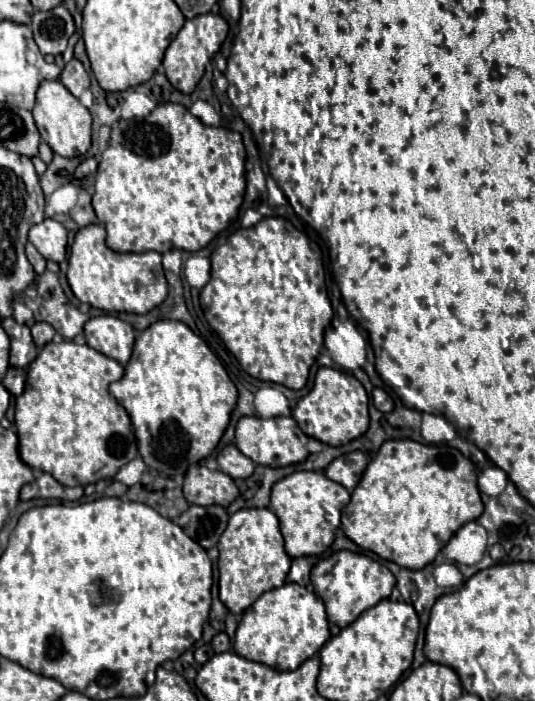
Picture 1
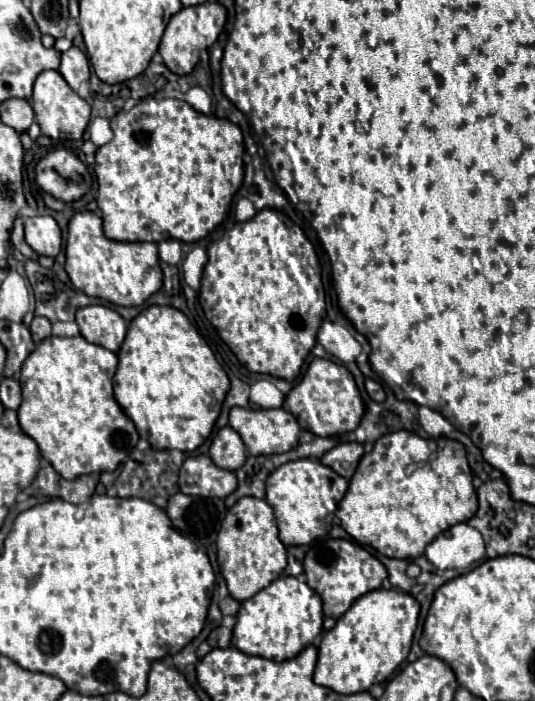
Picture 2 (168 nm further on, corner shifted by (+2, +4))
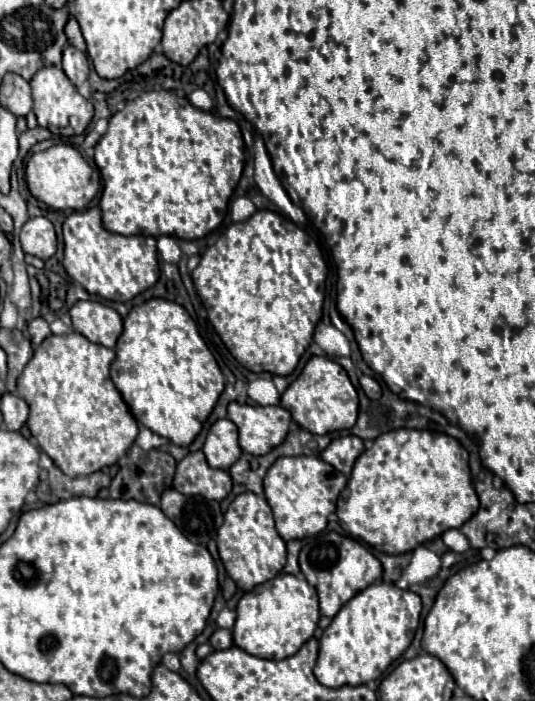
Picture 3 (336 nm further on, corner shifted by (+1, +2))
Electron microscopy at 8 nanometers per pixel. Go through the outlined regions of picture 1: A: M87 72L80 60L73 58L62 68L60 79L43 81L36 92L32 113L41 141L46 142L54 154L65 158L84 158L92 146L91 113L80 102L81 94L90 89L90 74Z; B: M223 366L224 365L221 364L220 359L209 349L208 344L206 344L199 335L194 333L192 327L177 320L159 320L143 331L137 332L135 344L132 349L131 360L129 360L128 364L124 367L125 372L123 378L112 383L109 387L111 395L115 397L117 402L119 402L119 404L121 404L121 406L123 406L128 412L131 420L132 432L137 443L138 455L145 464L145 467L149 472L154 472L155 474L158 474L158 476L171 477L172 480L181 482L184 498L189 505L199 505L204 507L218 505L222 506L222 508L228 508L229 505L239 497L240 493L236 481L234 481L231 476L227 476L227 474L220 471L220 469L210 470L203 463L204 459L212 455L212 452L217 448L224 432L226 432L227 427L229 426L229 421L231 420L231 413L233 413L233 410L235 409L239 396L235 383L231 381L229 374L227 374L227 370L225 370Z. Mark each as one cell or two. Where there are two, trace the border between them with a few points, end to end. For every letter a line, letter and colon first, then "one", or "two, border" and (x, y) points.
A: two, border (60, 79), (63, 85), (79, 99)
B: two, border (202, 462), (193, 465), (184, 475), (182, 482)

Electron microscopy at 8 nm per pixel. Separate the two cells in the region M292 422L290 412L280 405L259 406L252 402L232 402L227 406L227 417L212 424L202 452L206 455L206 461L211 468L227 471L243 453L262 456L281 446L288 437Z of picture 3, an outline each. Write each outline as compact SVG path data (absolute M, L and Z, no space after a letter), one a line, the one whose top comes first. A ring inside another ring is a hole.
M232 402L227 406L227 417L237 427L243 453L253 456L269 454L281 446L293 422L290 412L280 405L259 406L252 402Z
M225 417L212 424L202 452L211 468L229 470L243 454L234 422Z

